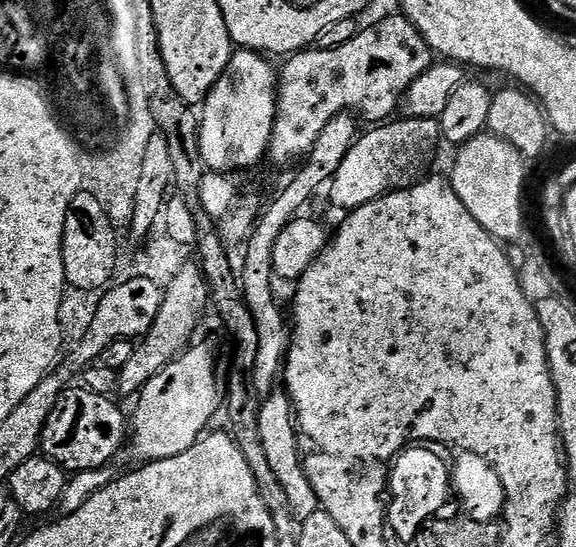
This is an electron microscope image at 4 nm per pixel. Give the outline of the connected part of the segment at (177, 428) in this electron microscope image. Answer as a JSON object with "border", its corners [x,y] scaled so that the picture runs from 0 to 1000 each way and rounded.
{"border":[[[323,636],[283,678],[269,684],[236,726],[238,748],[231,761],[227,753],[220,826],[238,845],[288,841],[340,812],[365,781],[363,766],[377,753],[377,698],[380,702],[380,682],[368,647],[356,636]]]}

